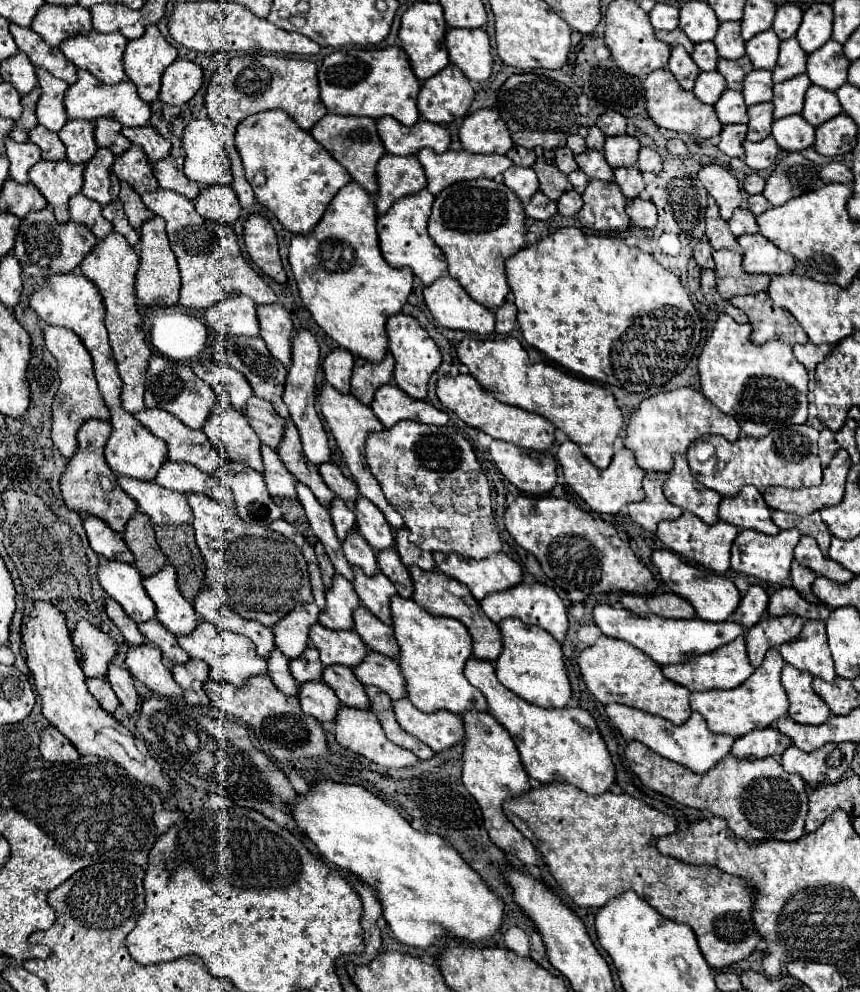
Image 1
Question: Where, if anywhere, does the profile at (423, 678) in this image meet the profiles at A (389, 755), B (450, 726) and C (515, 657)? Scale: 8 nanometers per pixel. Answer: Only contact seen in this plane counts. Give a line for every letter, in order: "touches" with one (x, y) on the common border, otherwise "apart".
A: apart
B: touches (431, 712)
C: apart

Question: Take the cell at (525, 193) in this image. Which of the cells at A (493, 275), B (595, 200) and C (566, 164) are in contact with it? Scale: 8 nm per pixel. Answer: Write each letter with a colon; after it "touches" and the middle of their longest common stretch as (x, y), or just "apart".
A: touches (514, 193)
B: apart
C: apart

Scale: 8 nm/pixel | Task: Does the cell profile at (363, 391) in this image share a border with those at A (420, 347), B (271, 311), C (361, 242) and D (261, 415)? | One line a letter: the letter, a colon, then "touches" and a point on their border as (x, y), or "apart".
A: touches (394, 364)
B: apart
C: touches (372, 363)
D: apart

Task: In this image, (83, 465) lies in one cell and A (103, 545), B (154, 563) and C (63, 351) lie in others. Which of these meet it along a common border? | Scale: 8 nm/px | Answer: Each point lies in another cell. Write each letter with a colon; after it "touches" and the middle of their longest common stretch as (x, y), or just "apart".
A: touches (104, 522)
B: touches (129, 520)
C: touches (78, 431)

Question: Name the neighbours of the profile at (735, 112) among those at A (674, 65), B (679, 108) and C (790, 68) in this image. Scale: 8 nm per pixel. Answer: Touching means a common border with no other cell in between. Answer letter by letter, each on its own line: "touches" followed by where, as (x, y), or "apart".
A: apart
B: touches (716, 115)
C: apart

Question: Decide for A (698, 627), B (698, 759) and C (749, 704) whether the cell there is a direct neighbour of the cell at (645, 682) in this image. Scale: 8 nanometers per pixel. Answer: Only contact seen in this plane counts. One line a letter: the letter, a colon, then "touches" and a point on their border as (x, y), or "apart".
A: touches (634, 647)
B: touches (651, 713)
C: touches (689, 702)

